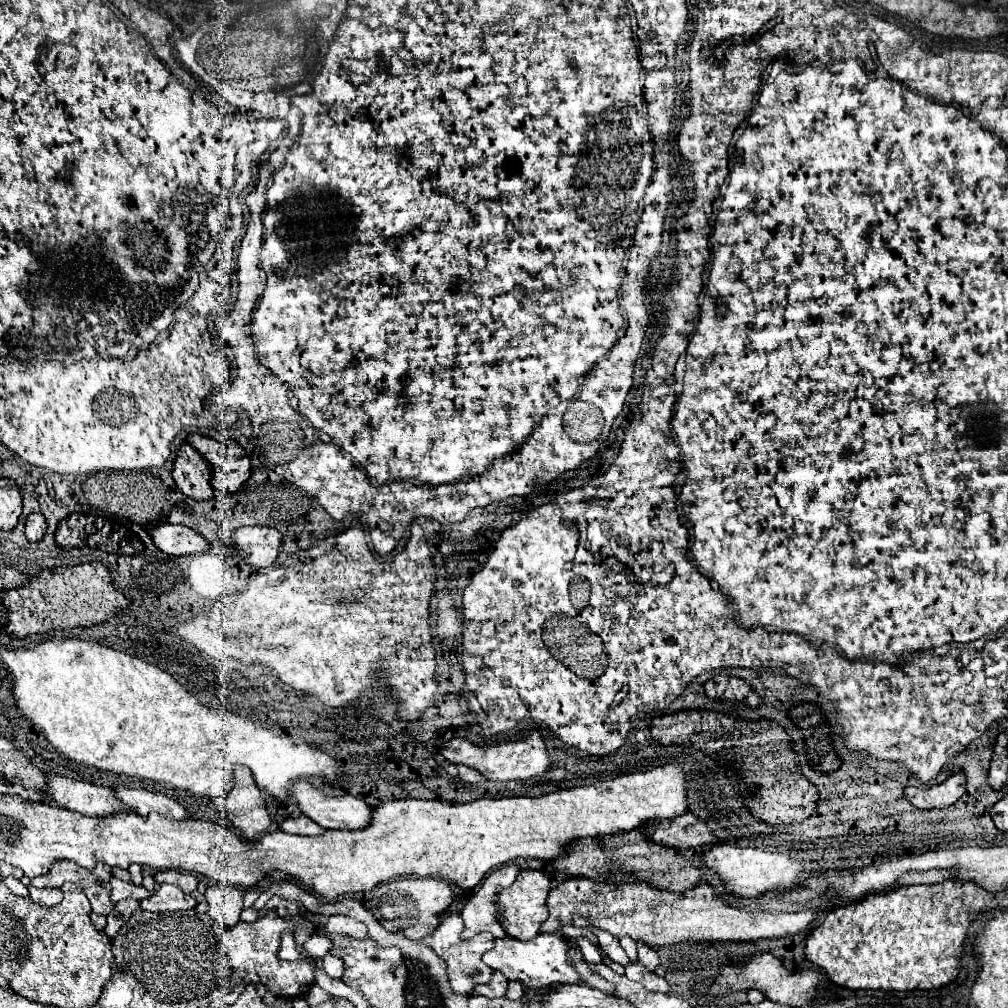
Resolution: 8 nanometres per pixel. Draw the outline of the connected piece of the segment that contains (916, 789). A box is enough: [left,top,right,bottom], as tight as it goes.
[906,772,966,808]

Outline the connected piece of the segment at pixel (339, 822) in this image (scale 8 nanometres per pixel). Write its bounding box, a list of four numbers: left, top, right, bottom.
[290,780,372,830]

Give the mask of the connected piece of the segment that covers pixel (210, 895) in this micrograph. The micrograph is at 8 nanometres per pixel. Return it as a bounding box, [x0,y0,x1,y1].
[206,886,242,926]

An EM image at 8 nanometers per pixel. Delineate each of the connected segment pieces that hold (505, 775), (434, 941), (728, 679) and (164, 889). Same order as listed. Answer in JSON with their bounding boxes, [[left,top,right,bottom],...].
[[442,732,550,780],[430,912,494,994],[704,676,762,706],[140,884,196,912]]

